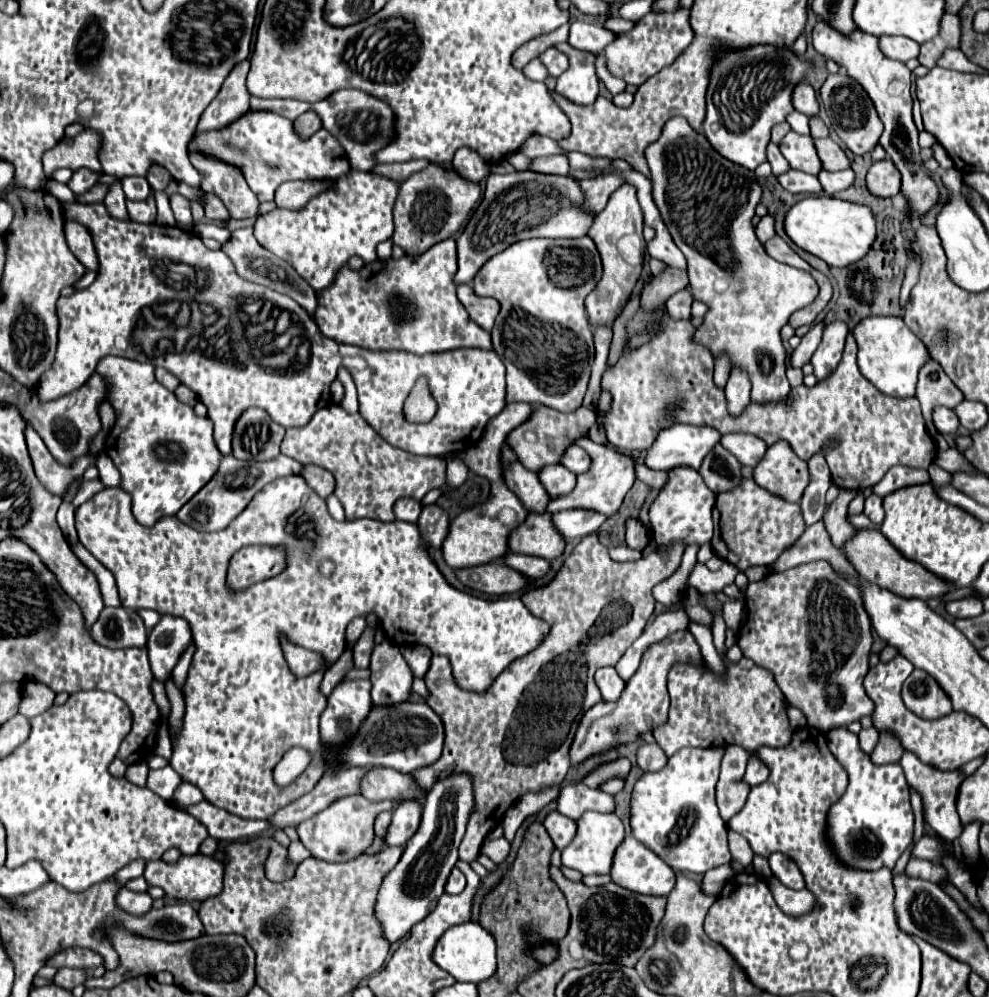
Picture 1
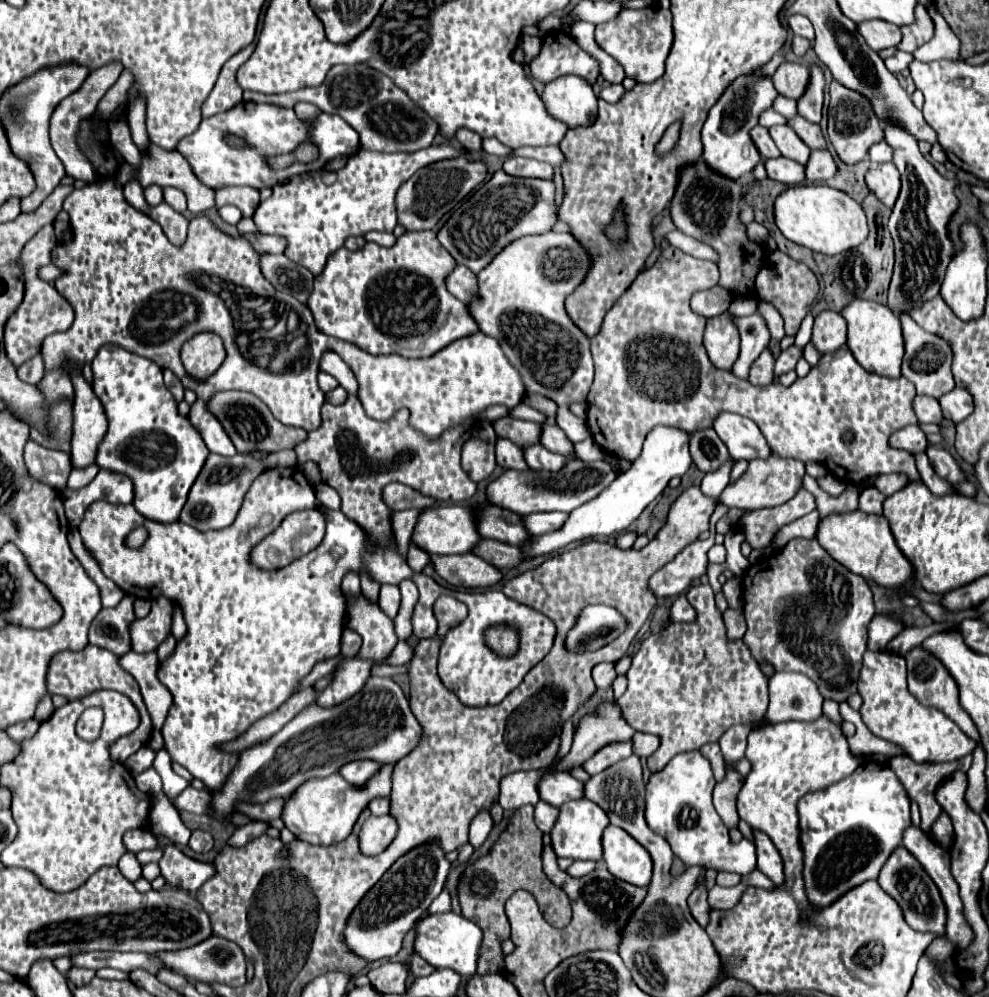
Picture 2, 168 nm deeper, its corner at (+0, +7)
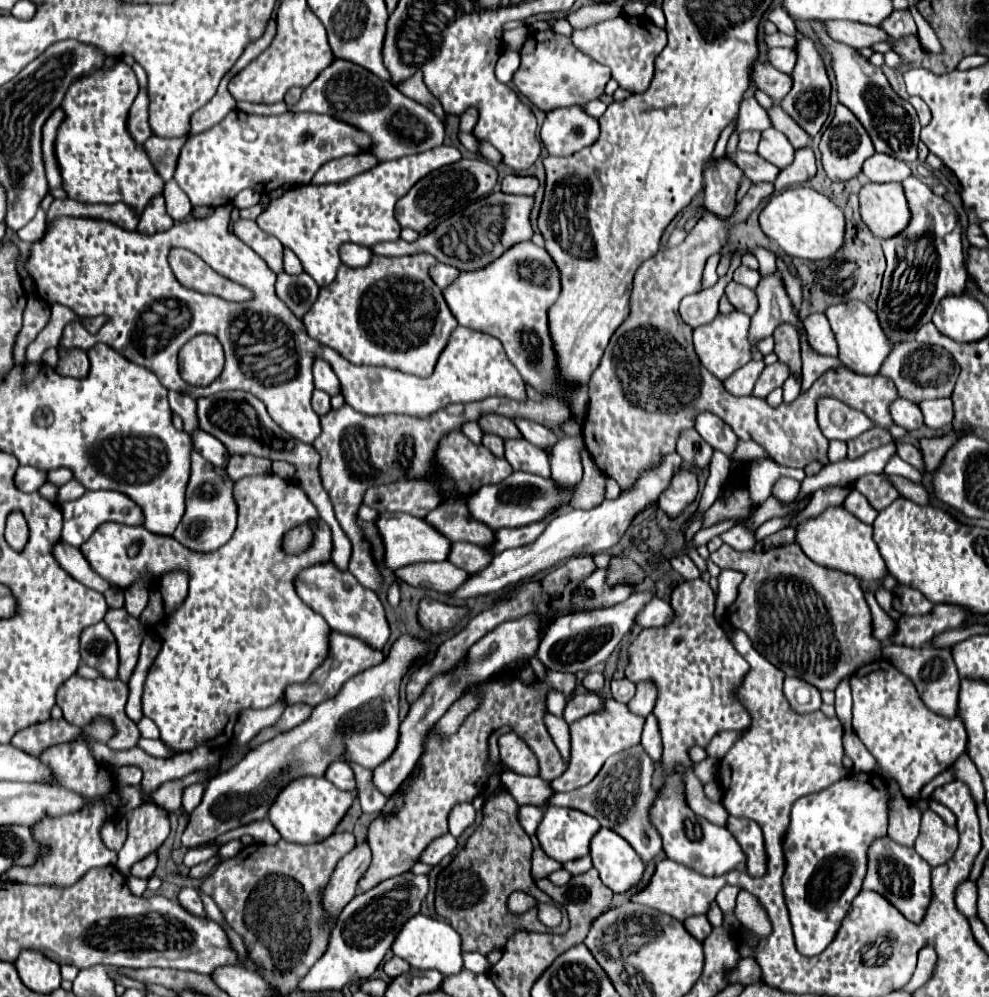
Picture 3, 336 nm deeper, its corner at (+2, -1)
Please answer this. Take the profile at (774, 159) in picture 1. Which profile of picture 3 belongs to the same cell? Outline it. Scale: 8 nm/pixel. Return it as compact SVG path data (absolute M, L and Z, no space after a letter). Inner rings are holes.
M741 132L739 134L739 146L737 150L743 150L743 152L757 152L757 144L761 140L761 134L759 132Z

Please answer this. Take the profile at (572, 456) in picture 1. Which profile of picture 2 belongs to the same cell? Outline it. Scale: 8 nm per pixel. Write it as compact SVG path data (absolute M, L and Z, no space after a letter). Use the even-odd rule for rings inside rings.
M541 424L541 438L539 438L539 442L551 452L559 452L559 454L563 454L567 458L571 456L573 444L567 440L565 432L559 426L555 426L555 424Z

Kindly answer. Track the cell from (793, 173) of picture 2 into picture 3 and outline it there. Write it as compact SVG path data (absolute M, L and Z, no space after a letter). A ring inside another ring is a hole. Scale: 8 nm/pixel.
M735 152L733 160L743 168L745 176L751 178L753 182L775 182L777 180L777 172L779 168L769 164L765 158L761 158L759 154L747 154L747 152Z

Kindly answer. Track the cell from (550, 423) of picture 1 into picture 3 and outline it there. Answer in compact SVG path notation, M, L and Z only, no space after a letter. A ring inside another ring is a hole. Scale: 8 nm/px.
M485 414L485 416L479 420L479 426L481 426L483 432L501 436L503 440L509 440L509 438L521 438L521 432L517 430L515 422L509 420L509 418L505 418L505 416Z

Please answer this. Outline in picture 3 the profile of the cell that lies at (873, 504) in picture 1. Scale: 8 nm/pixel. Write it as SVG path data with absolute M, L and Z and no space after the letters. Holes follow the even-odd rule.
M855 488L851 490L851 494L849 494L847 500L843 502L843 506L845 506L853 516L857 516L861 522L865 522L865 524L873 524L873 520L875 520L877 514L879 514L875 508L871 508L869 500L865 500L865 496L861 496L861 492L857 492Z

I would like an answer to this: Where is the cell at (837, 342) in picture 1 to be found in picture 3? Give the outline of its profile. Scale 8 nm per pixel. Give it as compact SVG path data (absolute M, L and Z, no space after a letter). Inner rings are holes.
M811 314L803 320L803 324L809 336L809 344L815 352L825 356L837 356L837 340L825 314Z

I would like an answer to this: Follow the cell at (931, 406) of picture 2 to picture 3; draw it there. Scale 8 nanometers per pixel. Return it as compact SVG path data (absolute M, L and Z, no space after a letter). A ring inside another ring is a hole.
M897 398L891 404L891 416L893 416L895 424L905 430L917 430L925 424L923 416L921 416L921 408L905 398Z

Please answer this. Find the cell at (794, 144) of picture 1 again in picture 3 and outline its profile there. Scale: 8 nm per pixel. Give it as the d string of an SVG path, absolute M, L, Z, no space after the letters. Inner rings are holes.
M769 128L761 134L757 154L763 156L765 160L769 160L771 164L775 164L777 168L787 168L793 162L795 148L789 144L785 134L777 132L775 128Z

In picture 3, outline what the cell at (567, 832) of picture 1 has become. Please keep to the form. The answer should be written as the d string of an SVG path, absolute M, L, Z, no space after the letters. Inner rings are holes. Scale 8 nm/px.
M521 806L519 822L521 822L521 826L525 828L525 832L529 836L533 836L537 832L537 824L541 822L541 816L543 816L543 808L539 808L539 806Z

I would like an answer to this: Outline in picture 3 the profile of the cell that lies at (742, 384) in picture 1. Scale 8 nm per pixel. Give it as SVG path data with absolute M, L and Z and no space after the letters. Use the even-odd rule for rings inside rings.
M777 272L761 278L761 282L757 286L757 298L759 298L759 310L751 316L751 328L749 328L749 344L751 344L753 360L763 358L757 344L763 338L771 336L779 324L789 322L799 330L799 322L793 312L791 300L789 300L789 296L781 284L781 276Z

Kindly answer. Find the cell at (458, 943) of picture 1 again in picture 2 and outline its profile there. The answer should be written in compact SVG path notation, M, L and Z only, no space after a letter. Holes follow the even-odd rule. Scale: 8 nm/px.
M455 912L443 914L427 914L415 924L415 940L413 952L419 954L433 968L451 968L459 976L473 976L477 972L477 956L481 944L479 926Z

